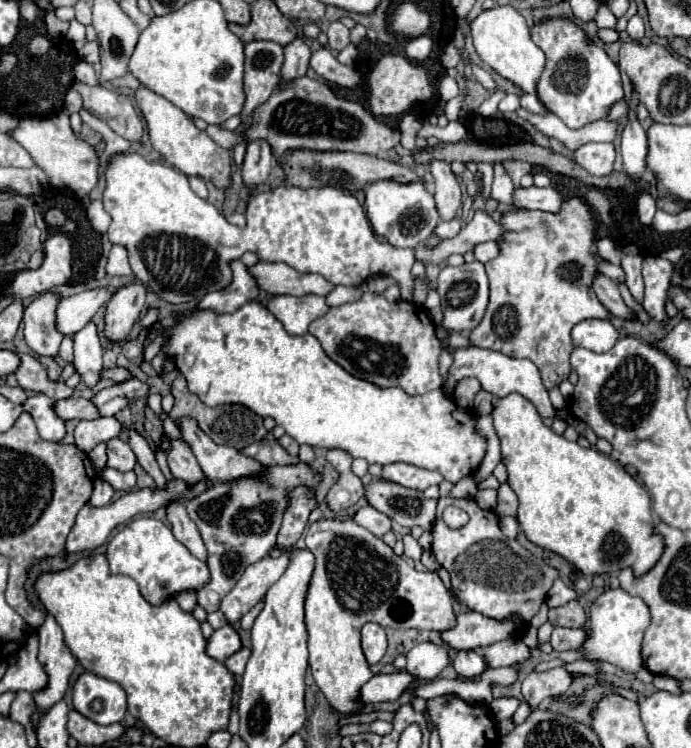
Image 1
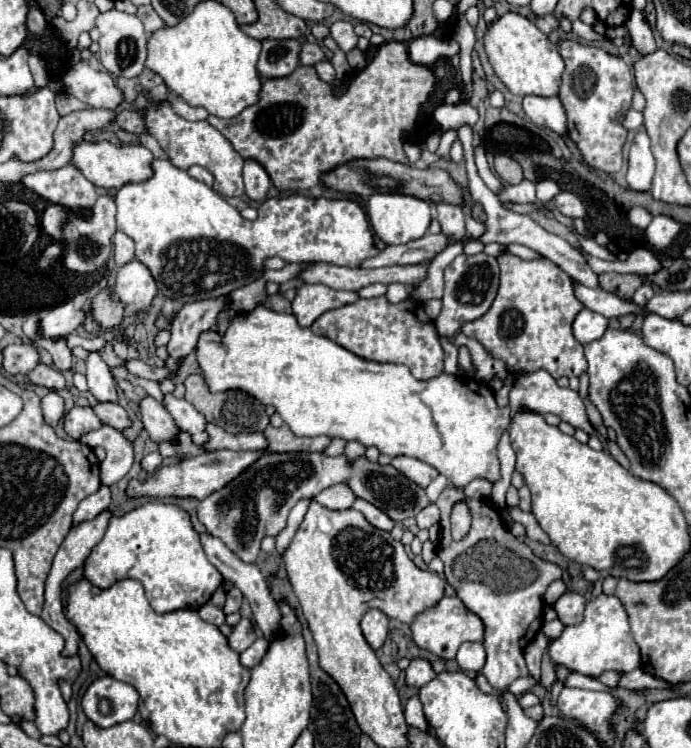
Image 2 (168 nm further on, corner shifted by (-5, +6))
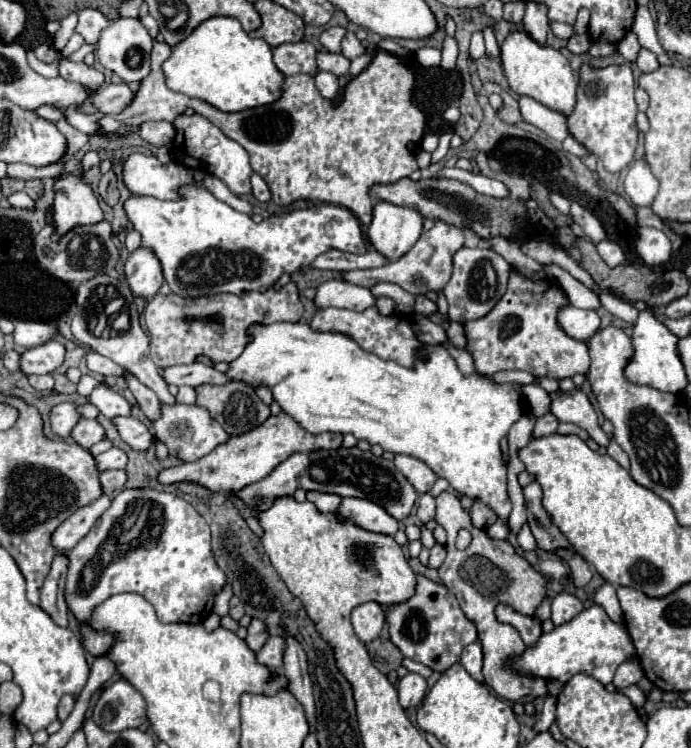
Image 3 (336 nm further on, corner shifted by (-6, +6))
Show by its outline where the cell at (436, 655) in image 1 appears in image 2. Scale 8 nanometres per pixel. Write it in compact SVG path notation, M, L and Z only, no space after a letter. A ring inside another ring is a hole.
M424 658L410 660L410 666L406 668L406 684L408 686L420 688L434 678L436 678L436 672L432 670L432 664L428 660L424 660Z

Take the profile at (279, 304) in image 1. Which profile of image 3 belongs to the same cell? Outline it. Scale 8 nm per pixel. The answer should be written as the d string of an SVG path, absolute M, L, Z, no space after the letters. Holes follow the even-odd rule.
M329 280L317 286L317 296L315 296L315 304L319 308L347 308L347 310L355 310L355 312L363 312L367 308L371 308L377 302L377 298L371 294L369 288L363 286L355 286L343 280Z

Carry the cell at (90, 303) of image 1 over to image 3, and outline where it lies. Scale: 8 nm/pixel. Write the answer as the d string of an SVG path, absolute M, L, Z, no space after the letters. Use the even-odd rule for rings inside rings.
M15 320L15 330L13 330L13 340L17 346L29 350L33 346L45 344L47 340L57 336L57 328L49 326L45 322L33 322L33 320Z

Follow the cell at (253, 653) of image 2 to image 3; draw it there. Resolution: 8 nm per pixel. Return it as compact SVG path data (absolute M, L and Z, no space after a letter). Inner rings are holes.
M271 636L267 640L267 644L257 652L257 660L265 666L269 666L271 670L281 670L283 668L283 652L287 648L285 638L279 636Z

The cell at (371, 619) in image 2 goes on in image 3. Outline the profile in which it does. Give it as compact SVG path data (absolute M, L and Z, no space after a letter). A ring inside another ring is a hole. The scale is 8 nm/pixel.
M365 602L353 608L351 622L355 636L361 642L371 642L379 636L383 624L385 624L385 608L377 602Z

